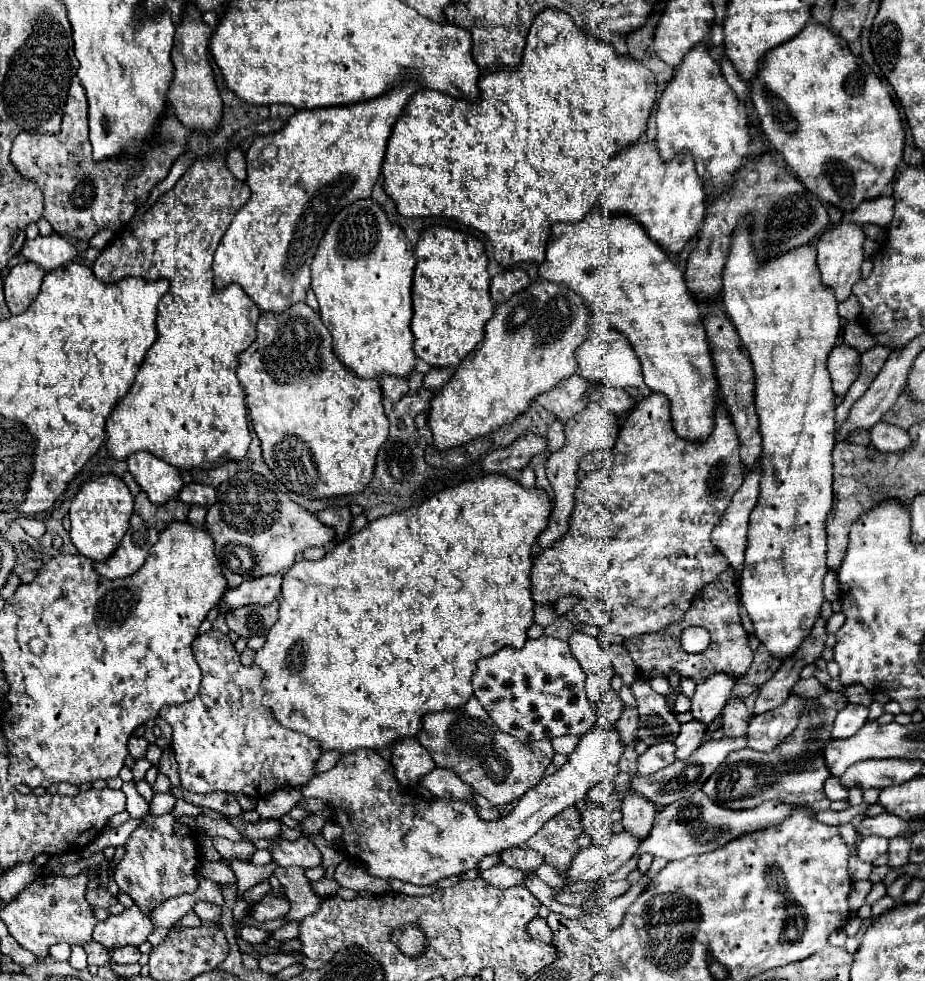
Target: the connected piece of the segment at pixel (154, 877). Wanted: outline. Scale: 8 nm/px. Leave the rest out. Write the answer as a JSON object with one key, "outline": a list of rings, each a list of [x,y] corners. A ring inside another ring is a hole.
{"outline":[[[170,814],[146,816],[124,844],[125,855],[116,866],[114,880],[118,888],[128,894],[144,914],[150,914],[162,900],[196,892],[198,888],[196,870],[200,866],[202,854],[196,840],[196,832],[176,836],[174,822],[176,818]]]}

